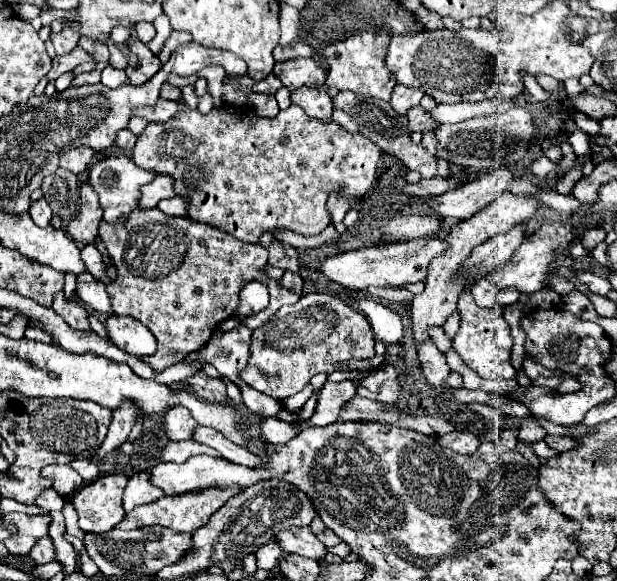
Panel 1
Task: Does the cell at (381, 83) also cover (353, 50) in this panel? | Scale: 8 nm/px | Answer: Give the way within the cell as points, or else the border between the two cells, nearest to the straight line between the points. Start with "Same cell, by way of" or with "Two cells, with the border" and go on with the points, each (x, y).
Same cell, by way of (377, 67)

